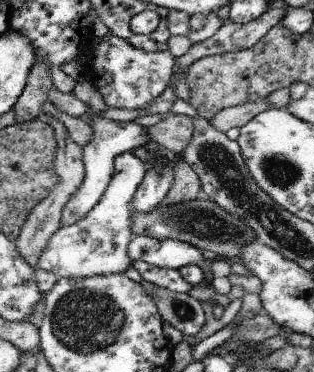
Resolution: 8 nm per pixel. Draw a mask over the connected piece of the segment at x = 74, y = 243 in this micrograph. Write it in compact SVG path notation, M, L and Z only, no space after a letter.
M124 152L114 157L113 167L112 179L98 203L82 219L78 219L78 223L72 223L68 227L58 226L44 245L35 268L50 271L59 280L120 274L132 265L126 255L126 246L134 236L130 231L130 203L138 183L144 177L146 166L134 153Z

